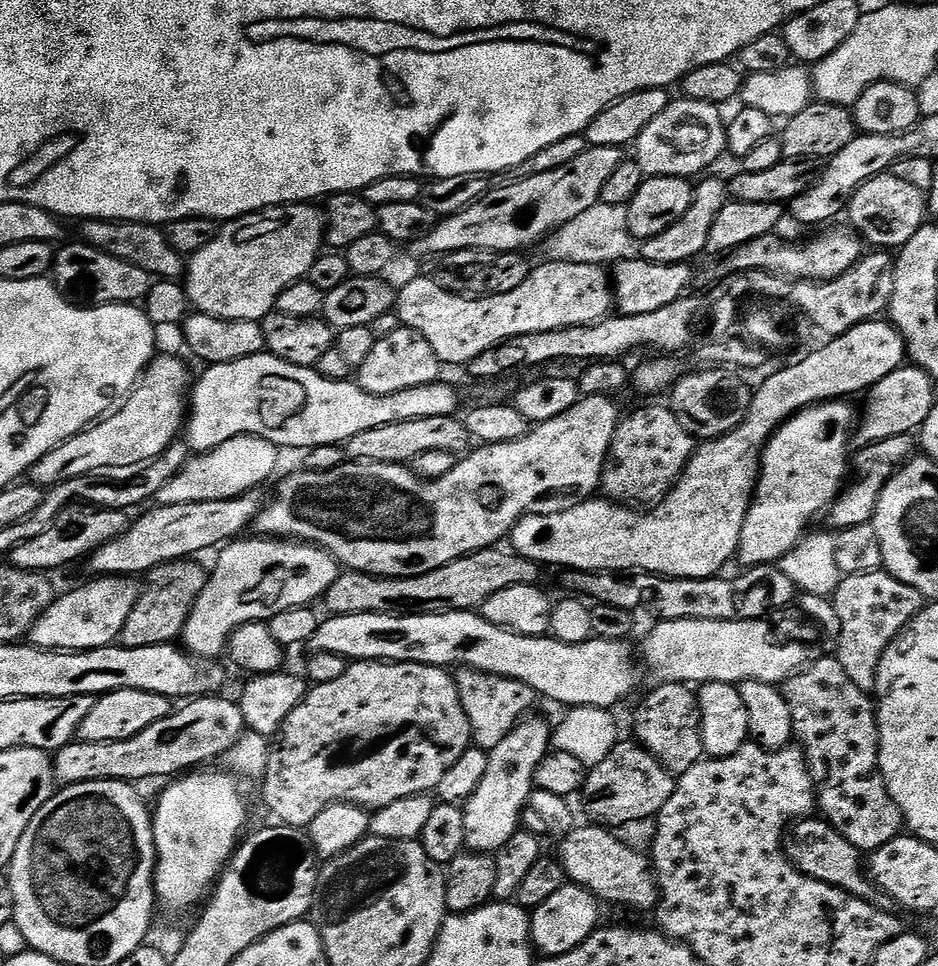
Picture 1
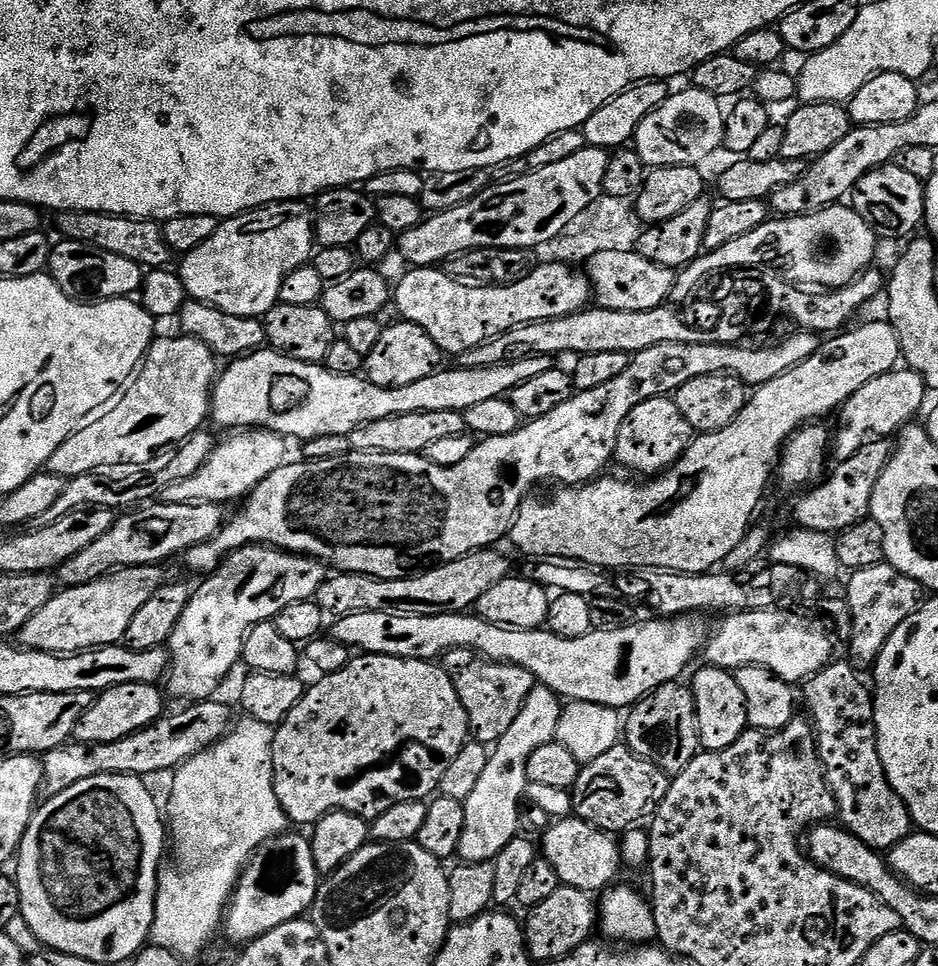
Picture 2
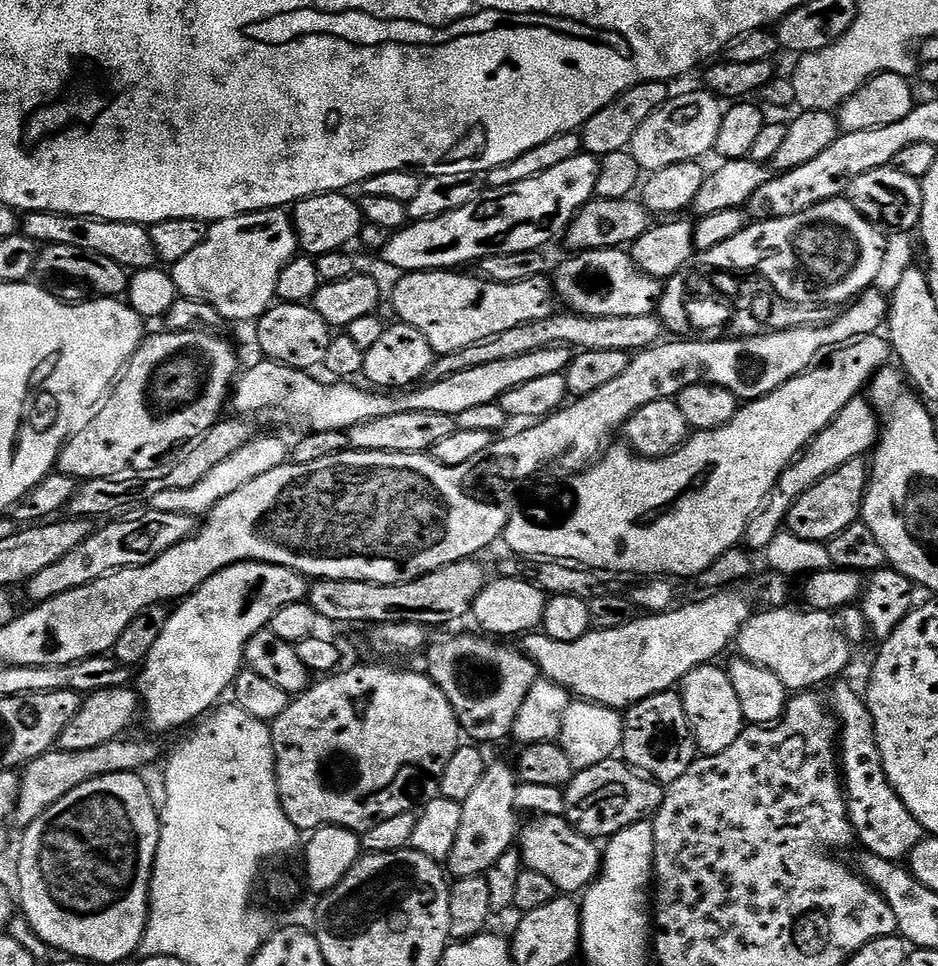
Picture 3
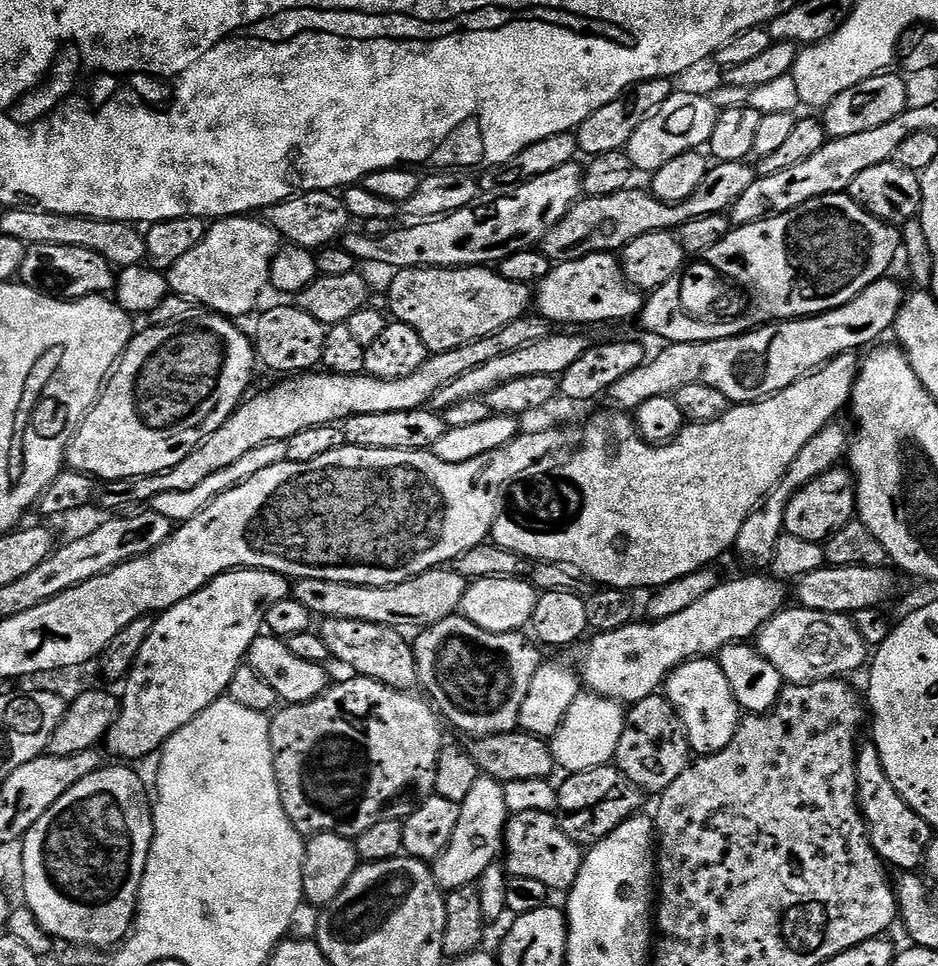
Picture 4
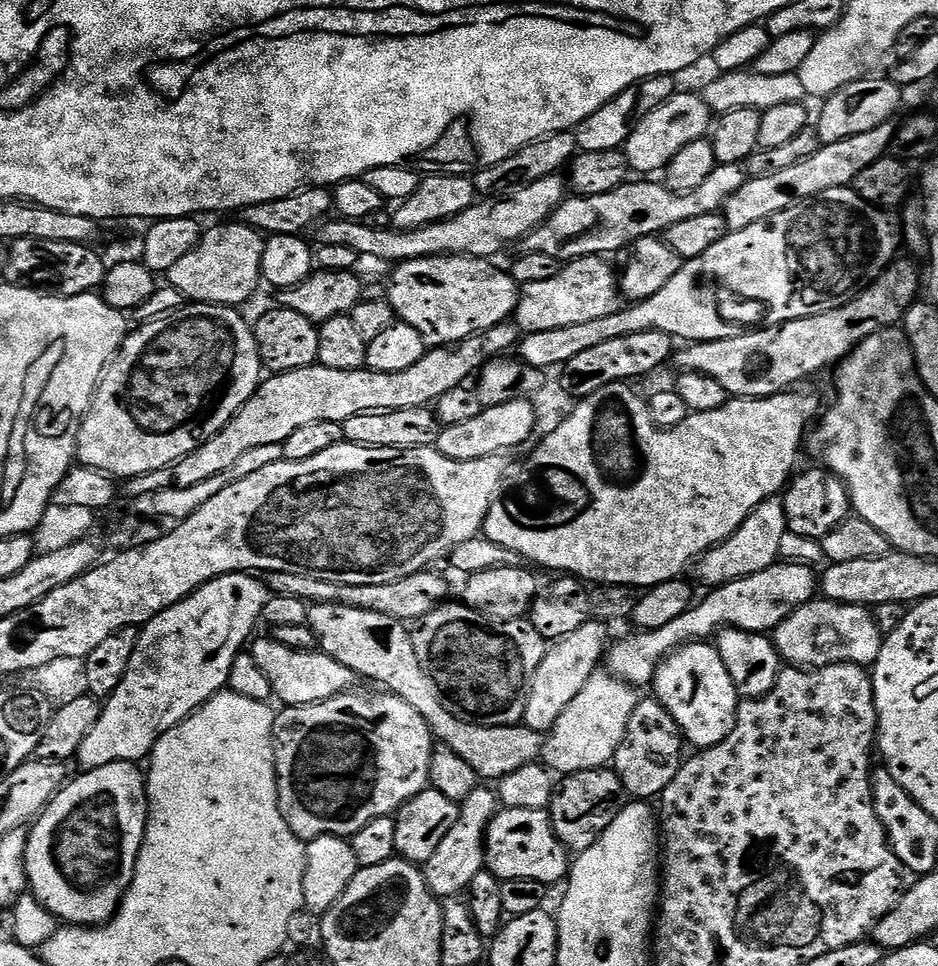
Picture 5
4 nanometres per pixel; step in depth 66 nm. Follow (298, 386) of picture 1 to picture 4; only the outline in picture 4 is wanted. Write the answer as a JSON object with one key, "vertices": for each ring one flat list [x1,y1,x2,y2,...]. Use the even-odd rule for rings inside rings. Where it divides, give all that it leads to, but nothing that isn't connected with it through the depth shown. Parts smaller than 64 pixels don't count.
{"vertices":[[553,331,551,336,522,346,522,350,510,350,510,354,502,354,502,358,493,358,491,362,486,362,486,366,478,366,474,370,462,374,462,378,454,378,454,382,450,382,450,386,442,386,442,390,438,390,438,394,434,394,431,407,443,410,463,400,487,397,490,390,494,390,514,378,524,378,534,374,546,374,557,378,563,376,566,370,570,370,570,366,574,366,574,362,578,362,578,358,582,358,582,354,586,354,586,350,590,346,590,340,579,336,576,332,579,331]]}

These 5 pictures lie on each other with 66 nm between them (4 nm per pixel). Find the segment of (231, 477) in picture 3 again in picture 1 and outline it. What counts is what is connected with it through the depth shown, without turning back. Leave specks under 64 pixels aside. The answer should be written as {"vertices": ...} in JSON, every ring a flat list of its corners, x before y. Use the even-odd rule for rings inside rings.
{"vertices":[[235,436,213,452,190,458,170,482,154,497,157,505,182,506,190,502,218,502,240,496,261,487,260,483,271,474,279,462,281,453,275,444,261,436]]}

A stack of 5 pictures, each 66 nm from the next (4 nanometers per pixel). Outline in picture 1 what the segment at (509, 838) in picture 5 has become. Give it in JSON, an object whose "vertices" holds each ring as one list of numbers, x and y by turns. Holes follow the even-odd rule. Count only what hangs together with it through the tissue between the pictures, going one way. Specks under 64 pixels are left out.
{"vertices":[[577,826,559,841,558,859,569,881,590,890,605,905,625,904,628,908,651,913,660,903,660,883,656,881,651,859,638,849,623,844,615,831,604,826,591,827]]}

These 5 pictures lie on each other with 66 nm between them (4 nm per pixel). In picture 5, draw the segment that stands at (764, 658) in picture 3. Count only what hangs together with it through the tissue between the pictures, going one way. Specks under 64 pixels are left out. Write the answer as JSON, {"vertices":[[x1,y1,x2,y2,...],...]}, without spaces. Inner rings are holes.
{"vertices":[[813,598,796,608,774,630,774,643,785,665,811,670,831,664,858,664,871,669,882,637,871,611,862,604,836,604,833,600]]}

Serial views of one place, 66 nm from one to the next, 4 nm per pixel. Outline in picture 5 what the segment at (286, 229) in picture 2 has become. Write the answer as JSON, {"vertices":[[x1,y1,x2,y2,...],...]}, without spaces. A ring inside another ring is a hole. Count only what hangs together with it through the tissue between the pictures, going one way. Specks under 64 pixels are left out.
{"vertices":[[233,222,233,224,220,224,201,235,198,246,190,250,190,254,183,256,166,274,166,280,171,287,177,288,184,295,185,301,197,304,227,304,229,306,241,306,256,292,256,287,261,287,262,277,262,250,265,237,249,224]]}

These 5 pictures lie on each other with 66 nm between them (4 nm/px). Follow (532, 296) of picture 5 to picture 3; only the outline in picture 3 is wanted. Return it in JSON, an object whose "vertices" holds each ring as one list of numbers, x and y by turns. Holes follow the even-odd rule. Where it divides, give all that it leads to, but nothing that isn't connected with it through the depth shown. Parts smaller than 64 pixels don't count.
{"vertices":[[623,247,599,248,569,257,554,275,554,291,571,311,598,318,638,318,638,314,650,316,659,309,665,285,642,271]]}

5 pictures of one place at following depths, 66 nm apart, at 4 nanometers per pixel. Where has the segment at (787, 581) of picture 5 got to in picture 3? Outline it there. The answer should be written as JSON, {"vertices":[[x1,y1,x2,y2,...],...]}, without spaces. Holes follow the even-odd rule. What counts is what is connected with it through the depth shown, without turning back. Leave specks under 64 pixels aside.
{"vertices":[[720,590,705,596,708,596,705,600,681,603,667,612,641,615,614,630,589,630,574,642,558,642,543,634,528,634,523,637,522,651,533,660,543,679,562,685,573,697,605,704,607,708,627,710,642,702,642,698,650,698,650,694,673,691,695,668,713,663,717,659,715,656,730,648,748,617,753,615,753,605,747,599,744,601,736,590]]}

